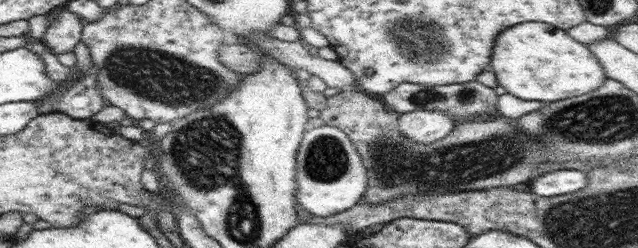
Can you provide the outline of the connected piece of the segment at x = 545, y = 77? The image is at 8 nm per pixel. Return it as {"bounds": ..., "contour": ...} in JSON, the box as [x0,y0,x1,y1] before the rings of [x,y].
{"bounds":[490,21,608,102],"contour":[[[537,21],[523,22],[509,30],[503,30],[503,33],[497,36],[493,62],[490,65],[497,74],[499,84],[503,88],[507,88],[507,92],[511,92],[523,100],[555,102],[555,100],[563,100],[563,98],[573,98],[573,96],[581,96],[581,94],[599,89],[608,80],[597,55],[591,52],[585,44],[574,40],[567,31]]]}

